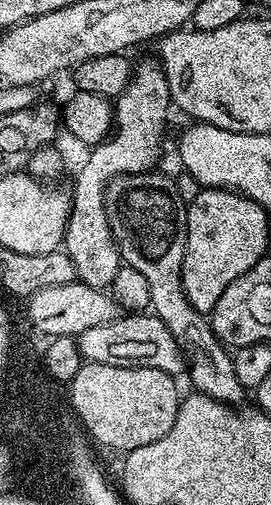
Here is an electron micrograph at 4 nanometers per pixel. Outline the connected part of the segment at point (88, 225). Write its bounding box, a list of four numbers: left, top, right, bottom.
[63,63,174,290]

